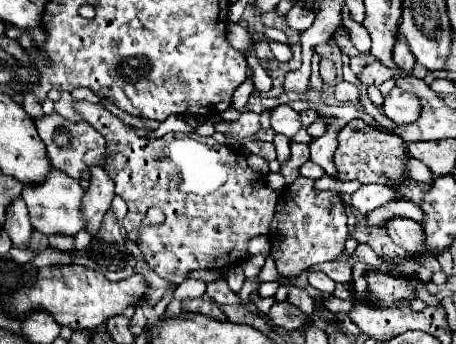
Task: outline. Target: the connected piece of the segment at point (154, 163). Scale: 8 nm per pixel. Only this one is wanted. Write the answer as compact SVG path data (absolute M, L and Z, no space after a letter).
M76 102L76 110L84 116L88 124L92 124L106 138L106 154L104 170L116 184L116 194L124 198L128 204L128 214L122 220L126 230L142 232L142 218L146 216L150 206L158 206L166 214L166 222L160 226L148 226L144 232L146 240L138 240L138 248L146 260L146 264L162 278L172 284L182 284L190 272L200 268L226 270L238 262L244 262L248 254L248 240L260 234L268 234L268 226L276 212L278 194L266 184L266 178L254 172L246 156L240 150L234 150L226 144L218 144L212 136L200 136L196 132L170 132L162 138L150 140L134 134L134 128L120 122L112 116L104 106L90 102Z

